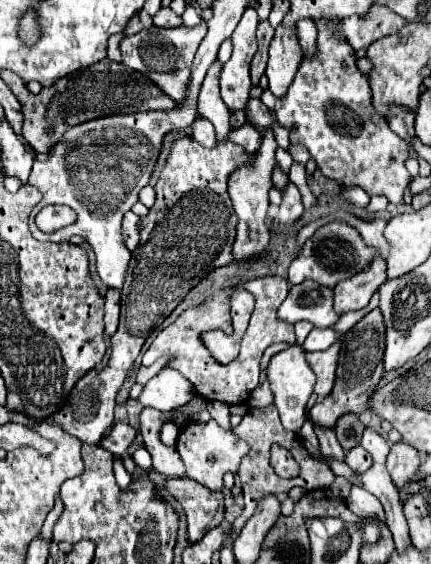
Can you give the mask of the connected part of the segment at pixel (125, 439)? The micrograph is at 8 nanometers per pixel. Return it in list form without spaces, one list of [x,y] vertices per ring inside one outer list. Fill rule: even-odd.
[[[117,423],[113,425],[113,429],[107,433],[107,437],[103,437],[99,441],[99,447],[111,451],[113,455],[121,455],[123,463],[127,471],[132,474],[136,469],[134,462],[127,462],[127,447],[133,443],[135,439],[135,429],[129,423]]]

